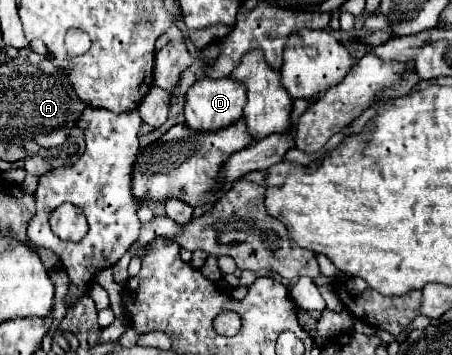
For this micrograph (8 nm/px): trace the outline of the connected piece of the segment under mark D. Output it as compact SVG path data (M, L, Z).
M203 78L203 80L195 82L187 92L185 124L193 132L217 132L217 130L223 130L223 128L227 128L227 126L241 120L245 98L247 98L245 88L237 80L231 80L231 78L221 78L221 80Z

